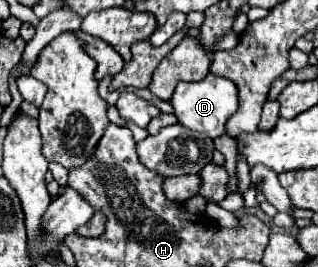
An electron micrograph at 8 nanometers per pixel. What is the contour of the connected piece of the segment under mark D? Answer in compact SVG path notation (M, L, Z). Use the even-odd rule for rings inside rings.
M208 74L208 76L210 78L204 78L200 82L180 82L170 102L174 106L174 116L184 128L192 132L208 134L208 138L214 140L226 134L226 128L224 128L226 120L238 110L238 94L236 94L236 86L232 80L220 78L214 74Z

